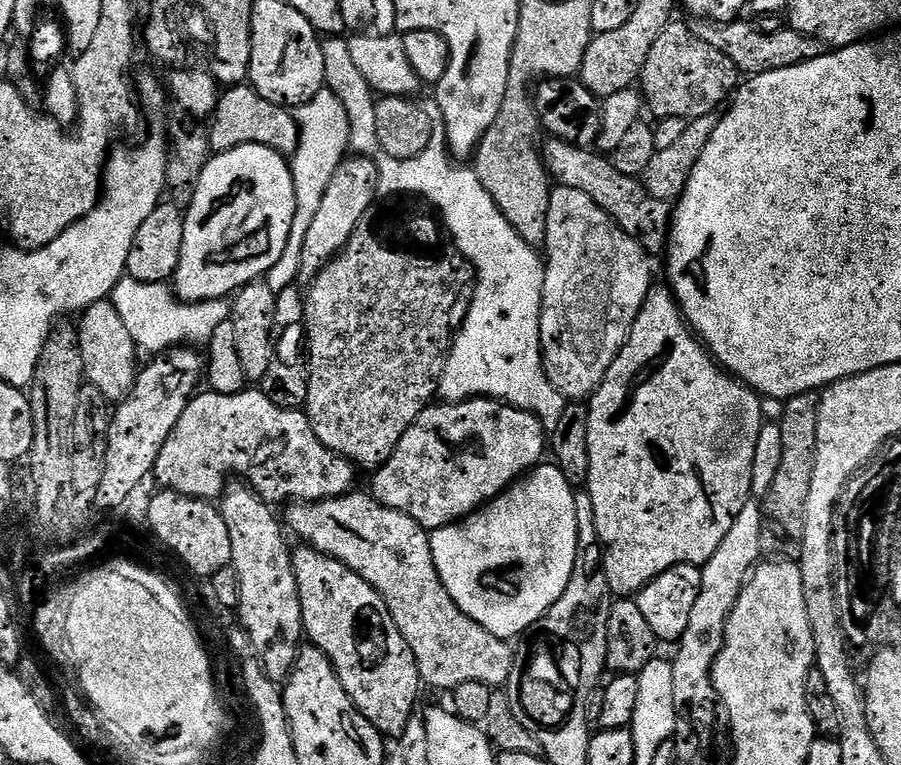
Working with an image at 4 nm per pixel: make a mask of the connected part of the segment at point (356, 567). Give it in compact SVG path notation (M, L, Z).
M353 490L344 496L335 496L329 500L289 503L283 509L284 516L282 512L283 523L291 535L293 532L294 535L301 536L305 545L317 548L327 556L333 556L335 560L341 560L359 576L366 578L366 582L370 582L370 586L374 586L378 594L382 594L394 618L394 626L398 626L398 630L406 638L406 646L410 646L416 659L420 679L427 687L429 684L432 688L451 690L462 686L462 682L482 682L496 690L507 685L508 679L514 675L511 648L513 645L490 634L490 630L478 626L478 622L474 622L456 605L454 598L450 598L434 566L432 542L426 529L414 522L414 518L388 508L375 496L364 492Z

